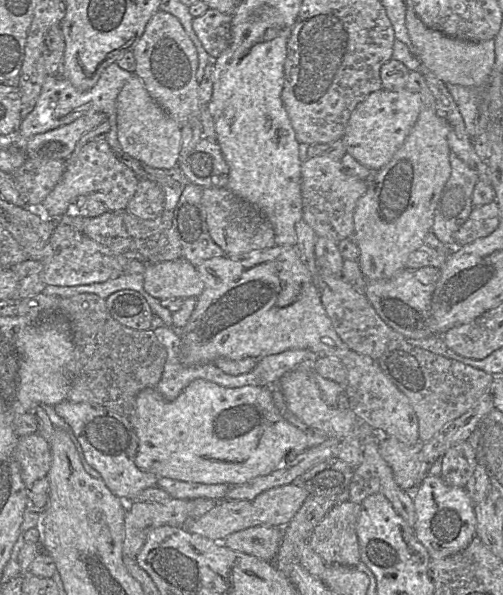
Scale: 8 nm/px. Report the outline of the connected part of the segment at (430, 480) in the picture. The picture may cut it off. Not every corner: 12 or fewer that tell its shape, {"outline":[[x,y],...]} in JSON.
{"outline":[[441,476],[412,492],[413,530],[432,559],[476,536],[474,503]]}

